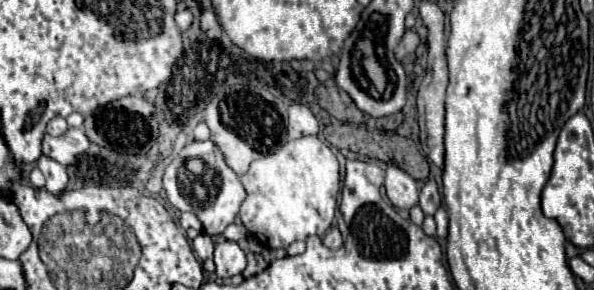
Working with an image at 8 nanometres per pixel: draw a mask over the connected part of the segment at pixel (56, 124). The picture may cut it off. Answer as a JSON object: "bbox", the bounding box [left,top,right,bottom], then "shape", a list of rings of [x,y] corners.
{"bbox":[47,117,67,135],"shape":[[[53,117],[47,123],[47,133],[49,135],[63,135],[67,131],[67,121],[63,117]]]}

